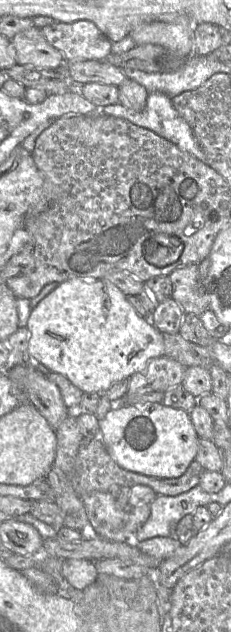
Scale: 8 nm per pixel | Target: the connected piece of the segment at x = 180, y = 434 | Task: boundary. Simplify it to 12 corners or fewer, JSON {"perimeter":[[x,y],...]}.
{"perimeter":[[122,405],[99,420],[123,469],[178,478],[195,460],[190,414]]}

